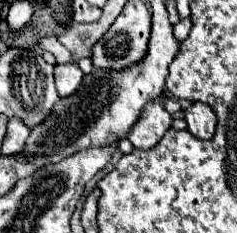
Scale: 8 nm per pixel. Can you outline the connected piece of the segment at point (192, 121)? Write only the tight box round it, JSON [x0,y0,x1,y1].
[185,101,217,139]

